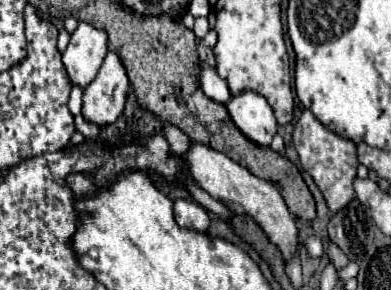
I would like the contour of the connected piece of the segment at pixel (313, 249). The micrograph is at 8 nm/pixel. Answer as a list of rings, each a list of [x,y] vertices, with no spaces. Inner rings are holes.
[[[309,236],[309,238],[305,240],[305,248],[307,248],[309,256],[313,256],[313,258],[319,258],[319,256],[323,254],[323,242],[321,242],[321,238],[317,238],[317,236]]]

